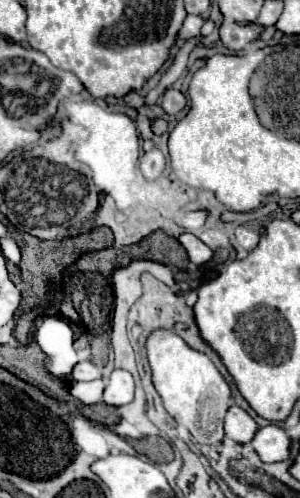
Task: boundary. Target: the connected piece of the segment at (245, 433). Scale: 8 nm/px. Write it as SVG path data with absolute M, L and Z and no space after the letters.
M238 405L228 407L226 419L224 419L226 437L230 437L236 443L248 443L254 437L256 429L258 429L256 421L244 409L240 409Z

